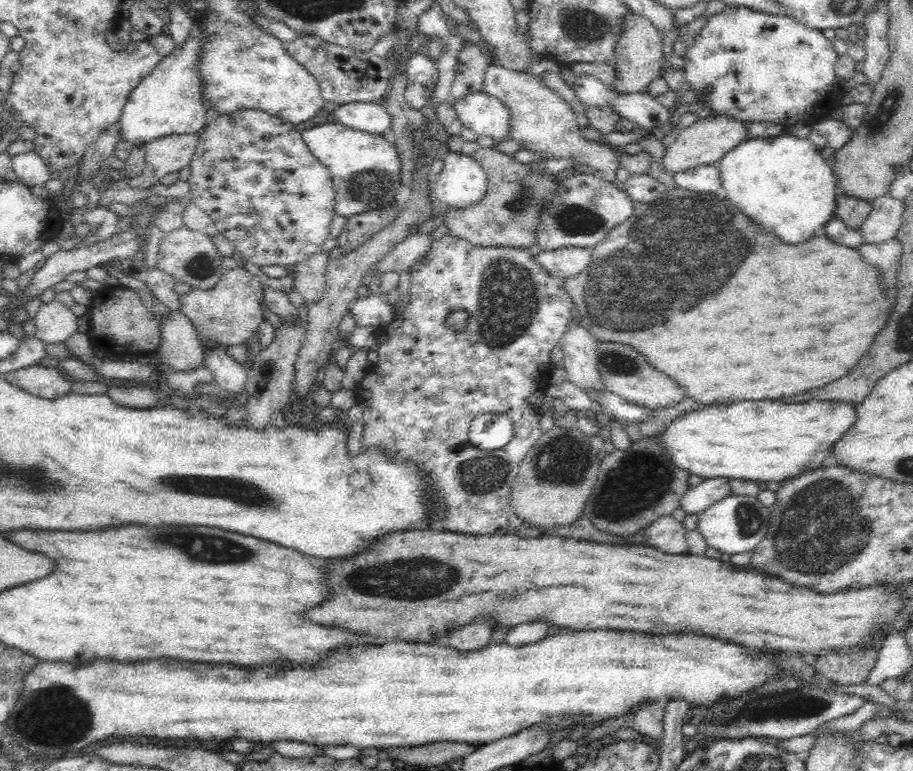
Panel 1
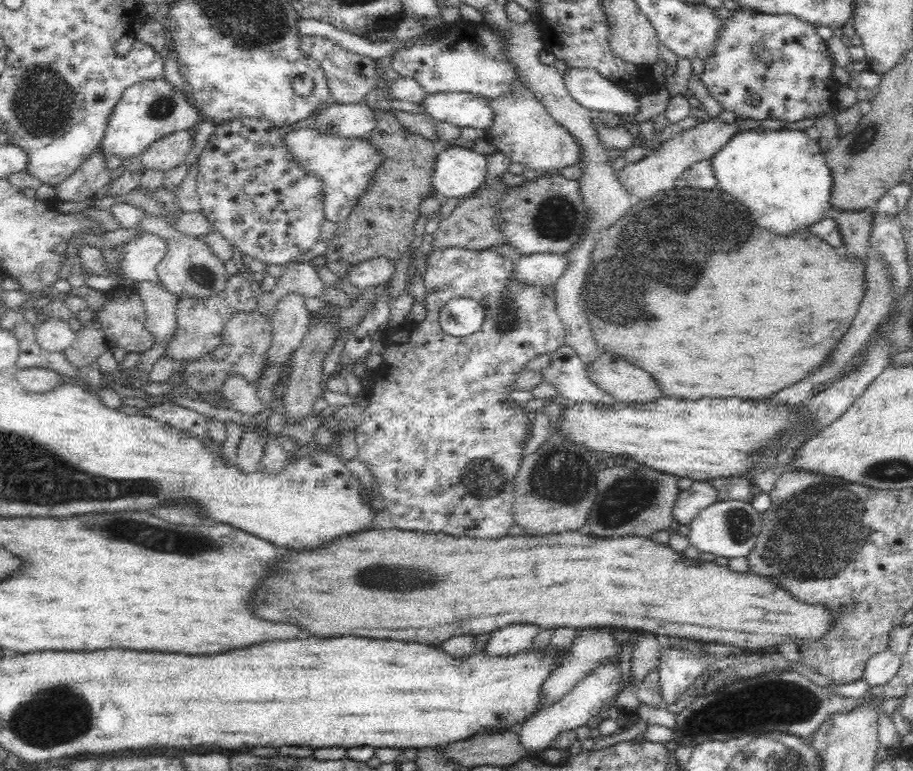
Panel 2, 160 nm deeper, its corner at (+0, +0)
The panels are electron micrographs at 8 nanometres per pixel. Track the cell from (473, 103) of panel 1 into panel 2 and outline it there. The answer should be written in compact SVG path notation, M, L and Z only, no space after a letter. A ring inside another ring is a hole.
M426 93L424 100L420 102L421 113L426 113L428 117L432 117L432 121L448 122L460 128L472 126L481 131L492 124L492 109L490 109L488 99L468 93Z

